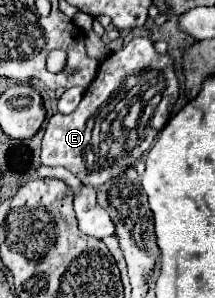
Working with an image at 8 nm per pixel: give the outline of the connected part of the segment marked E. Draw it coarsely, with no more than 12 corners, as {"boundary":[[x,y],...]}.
{"boundary":[[132,38],[76,112],[46,122],[42,164],[100,188],[152,146],[172,58]]}

